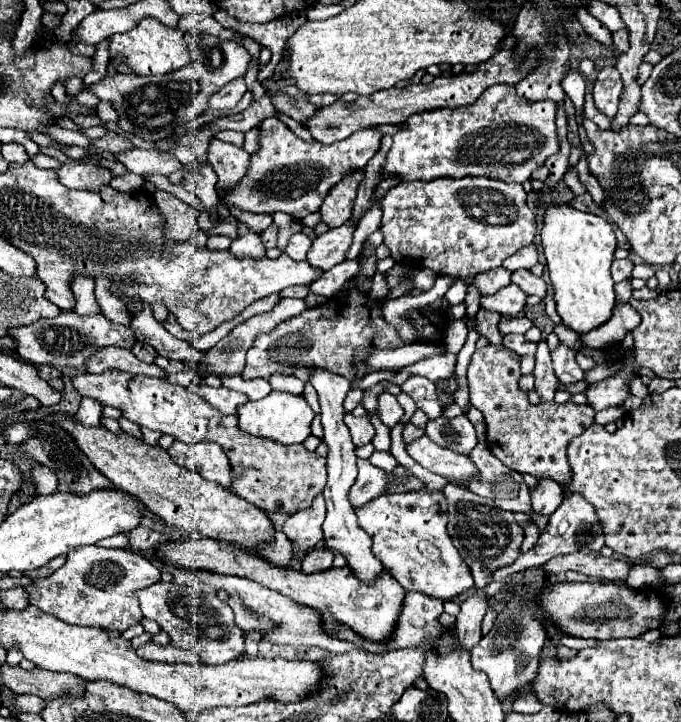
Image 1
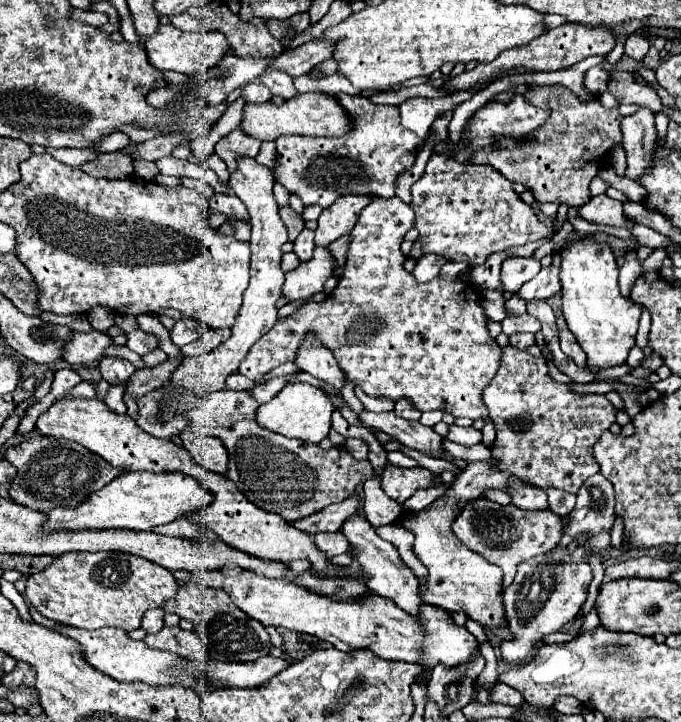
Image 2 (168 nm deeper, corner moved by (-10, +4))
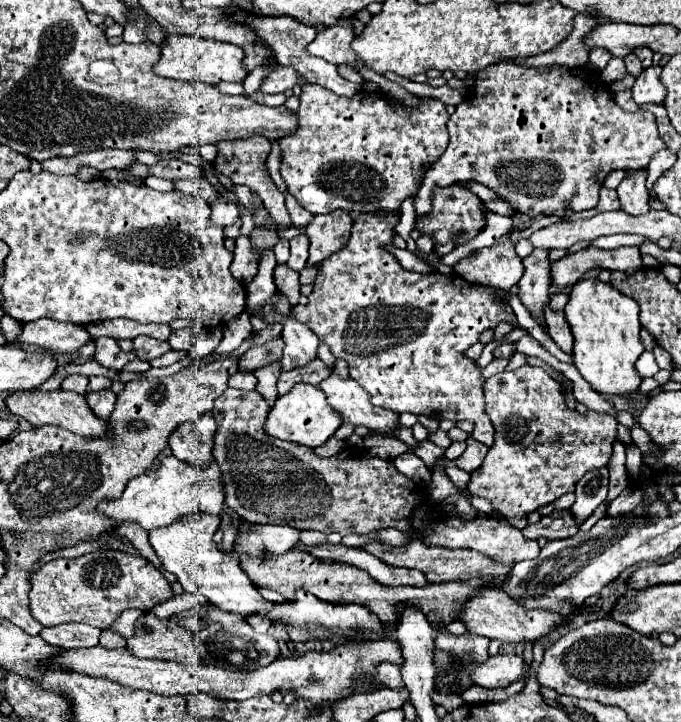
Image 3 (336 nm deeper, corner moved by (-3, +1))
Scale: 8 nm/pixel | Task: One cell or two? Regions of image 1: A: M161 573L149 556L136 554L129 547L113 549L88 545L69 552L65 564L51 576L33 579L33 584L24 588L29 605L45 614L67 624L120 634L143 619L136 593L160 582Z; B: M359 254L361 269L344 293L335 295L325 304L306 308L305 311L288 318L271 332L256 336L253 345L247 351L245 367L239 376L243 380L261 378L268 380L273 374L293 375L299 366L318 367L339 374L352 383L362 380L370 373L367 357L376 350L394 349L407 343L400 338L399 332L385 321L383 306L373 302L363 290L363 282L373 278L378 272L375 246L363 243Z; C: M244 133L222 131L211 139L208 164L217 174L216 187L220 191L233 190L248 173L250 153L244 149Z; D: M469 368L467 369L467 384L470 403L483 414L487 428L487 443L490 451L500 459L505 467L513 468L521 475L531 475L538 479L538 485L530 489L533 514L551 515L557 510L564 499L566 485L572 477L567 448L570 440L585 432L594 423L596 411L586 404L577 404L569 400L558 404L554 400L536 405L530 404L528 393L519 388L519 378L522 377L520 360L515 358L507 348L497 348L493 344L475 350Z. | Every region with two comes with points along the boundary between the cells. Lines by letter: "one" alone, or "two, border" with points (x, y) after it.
A: one
B: one
C: two, border (215, 137), (229, 143), (243, 147)
D: two, border (538, 479), (546, 477), (554, 480), (563, 492)

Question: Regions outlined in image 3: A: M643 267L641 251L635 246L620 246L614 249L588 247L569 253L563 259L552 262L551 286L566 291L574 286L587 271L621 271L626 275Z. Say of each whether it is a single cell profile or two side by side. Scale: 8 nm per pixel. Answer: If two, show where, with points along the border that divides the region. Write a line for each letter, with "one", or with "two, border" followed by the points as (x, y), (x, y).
A: one

